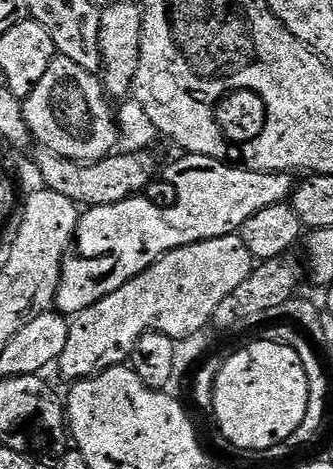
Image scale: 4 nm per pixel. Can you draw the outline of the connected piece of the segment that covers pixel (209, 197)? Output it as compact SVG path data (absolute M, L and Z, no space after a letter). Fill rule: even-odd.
M192 155L184 158L177 165L177 169L181 173L177 173L173 177L173 185L177 188L177 202L169 205L164 209L161 205L156 205L153 201L148 201L145 195L134 195L120 201L119 203L111 203L110 205L94 205L86 208L80 214L77 222L77 229L73 233L73 239L69 242L69 250L65 253L65 258L61 260L61 282L57 288L57 299L55 302L56 312L62 315L76 315L87 311L87 307L91 307L95 303L99 303L99 299L107 299L107 295L111 295L111 291L119 291L119 287L123 287L123 283L127 283L131 279L135 279L135 275L139 275L143 271L147 271L147 267L151 267L163 255L167 255L171 251L175 251L179 247L187 247L191 243L199 243L207 239L219 239L223 235L231 235L237 233L243 223L247 223L247 219L251 219L251 215L256 215L259 211L264 211L267 207L275 207L276 205L288 202L295 188L295 181L290 174L287 173L256 173L250 169L242 169L239 165L230 165L224 161L216 161L210 157L195 157Z

